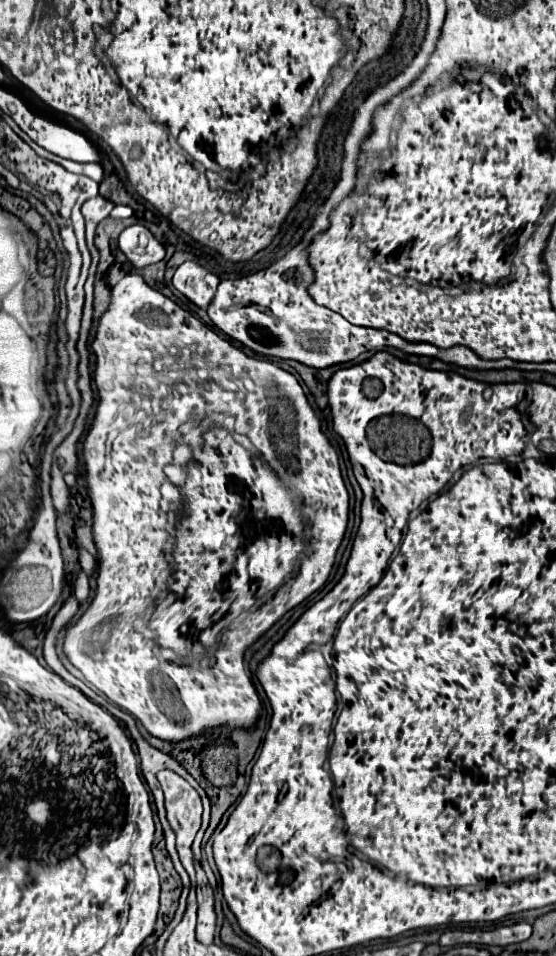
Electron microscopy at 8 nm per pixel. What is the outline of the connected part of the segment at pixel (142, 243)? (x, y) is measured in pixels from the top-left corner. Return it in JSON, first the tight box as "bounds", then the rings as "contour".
{"bounds":[118,225,166,269],"contour":[[[144,225],[126,227],[120,233],[118,245],[120,245],[120,251],[128,257],[128,261],[138,269],[158,263],[166,257],[164,245]]]}

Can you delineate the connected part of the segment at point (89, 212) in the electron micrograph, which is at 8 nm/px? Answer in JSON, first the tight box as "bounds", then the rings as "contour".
{"bounds":[82,197,114,275],"contour":[[[92,197],[88,199],[84,205],[82,205],[82,215],[86,219],[86,243],[88,243],[88,249],[90,249],[90,255],[92,255],[92,265],[90,265],[90,273],[94,275],[96,273],[96,265],[98,265],[98,249],[94,247],[94,231],[98,227],[98,223],[110,215],[114,203],[104,199],[104,197]]]}

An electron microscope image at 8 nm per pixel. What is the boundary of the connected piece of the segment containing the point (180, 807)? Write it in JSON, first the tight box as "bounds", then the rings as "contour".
{"bounds":[158,771,202,877],"contour":[[[160,771],[158,781],[164,791],[164,805],[166,805],[166,819],[176,833],[176,849],[184,869],[190,877],[196,877],[194,869],[194,855],[192,855],[192,841],[200,829],[202,817],[202,801],[198,791],[174,771]]]}

